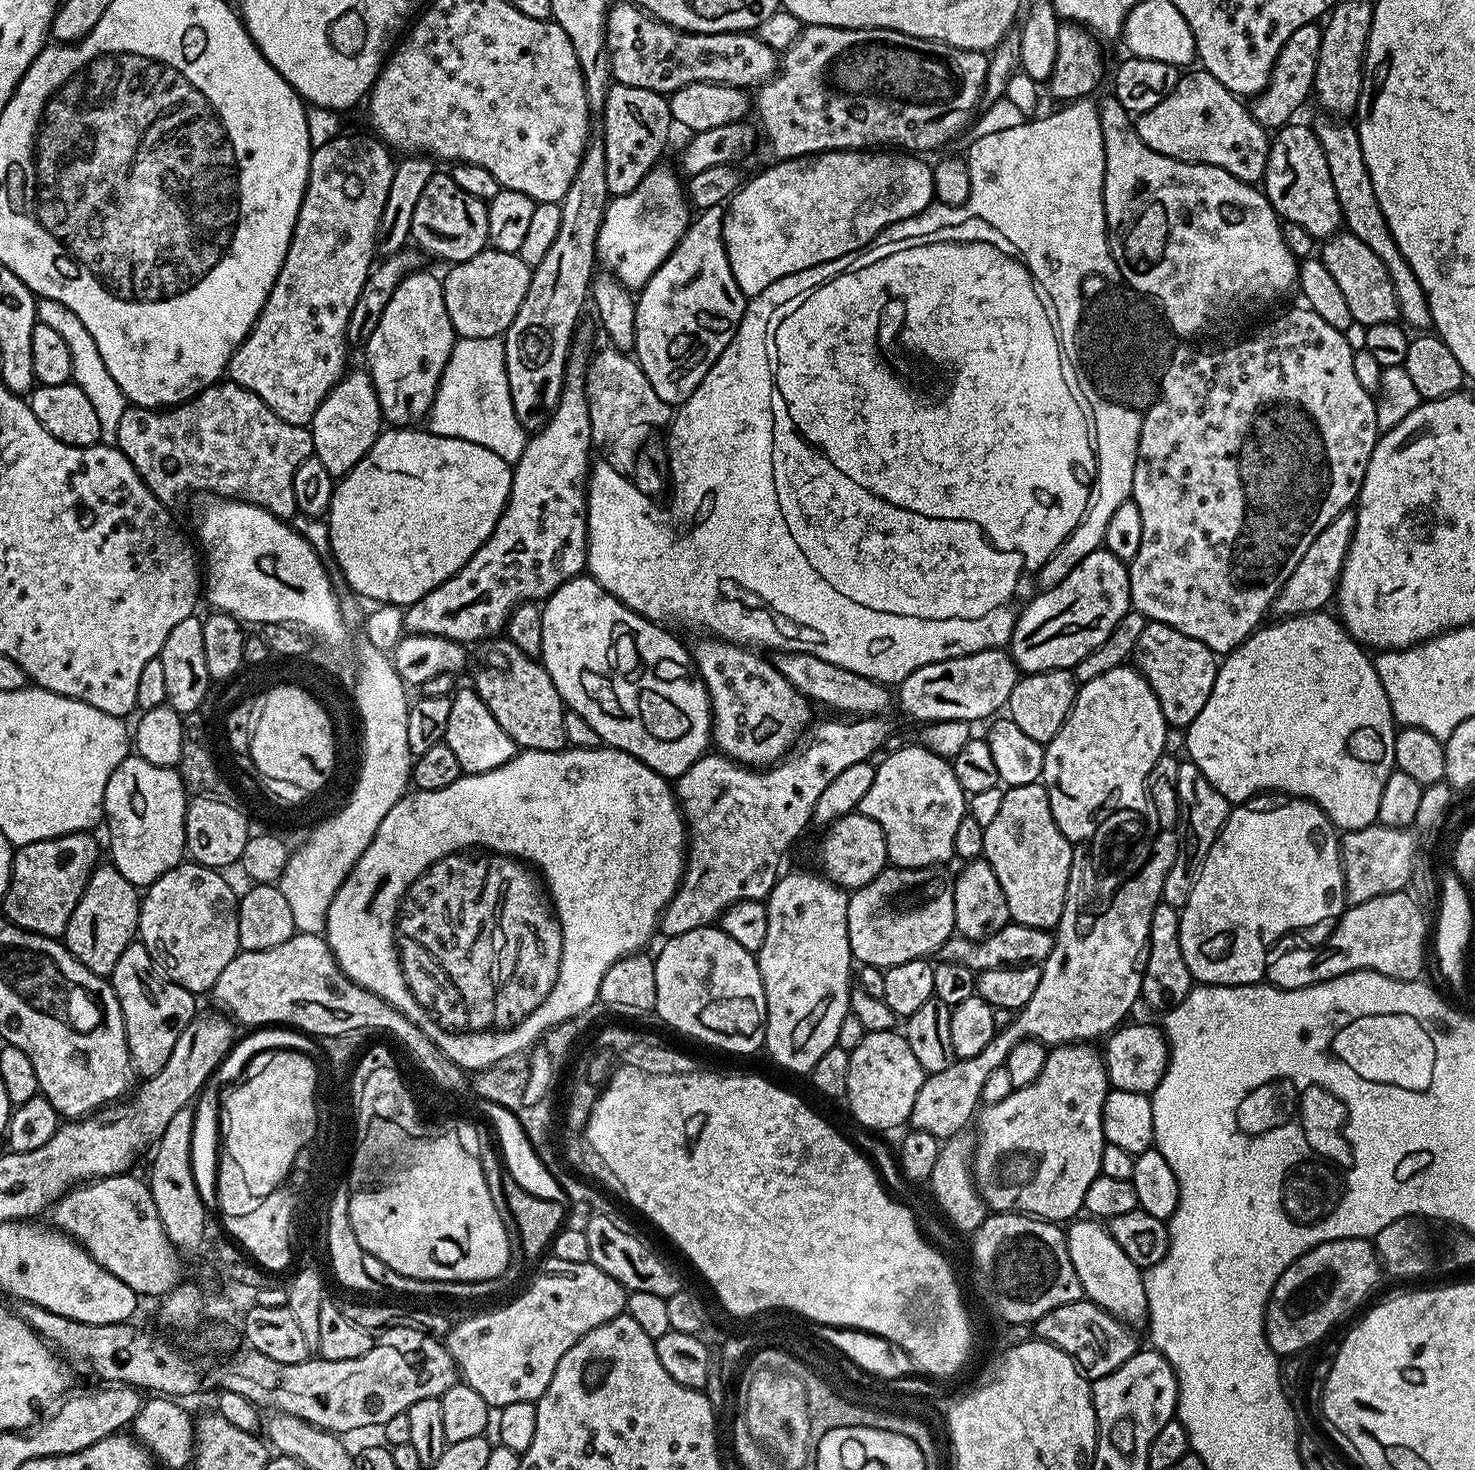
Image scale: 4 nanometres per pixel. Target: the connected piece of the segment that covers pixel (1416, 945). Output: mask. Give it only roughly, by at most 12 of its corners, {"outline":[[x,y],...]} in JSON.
{"outline":[[1407,891],[1351,905],[1321,948],[1288,948],[1267,983],[1347,972],[1417,979],[1430,924]]}

